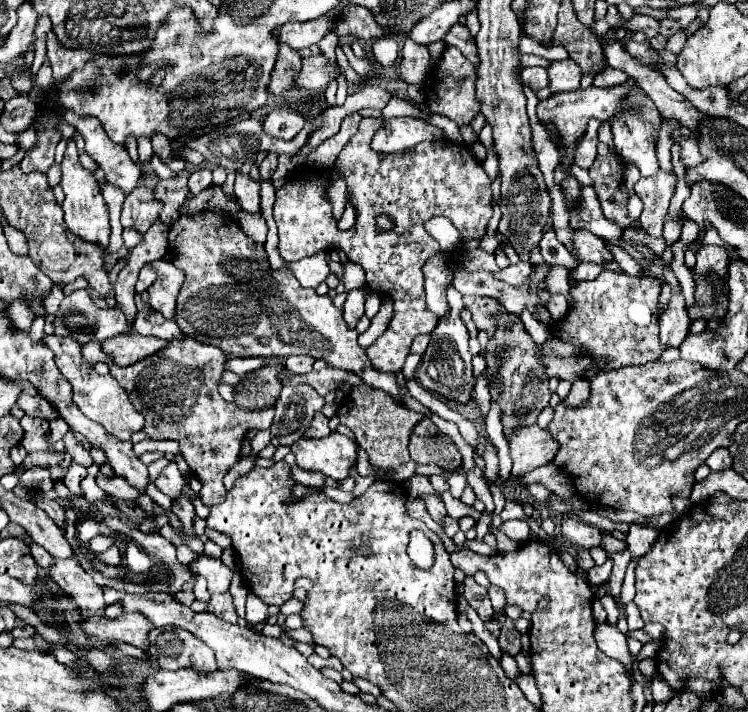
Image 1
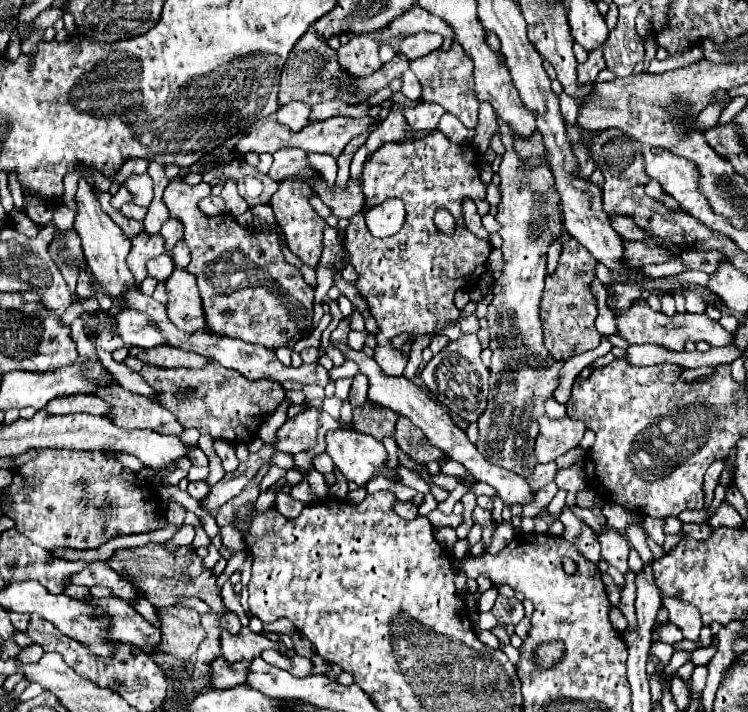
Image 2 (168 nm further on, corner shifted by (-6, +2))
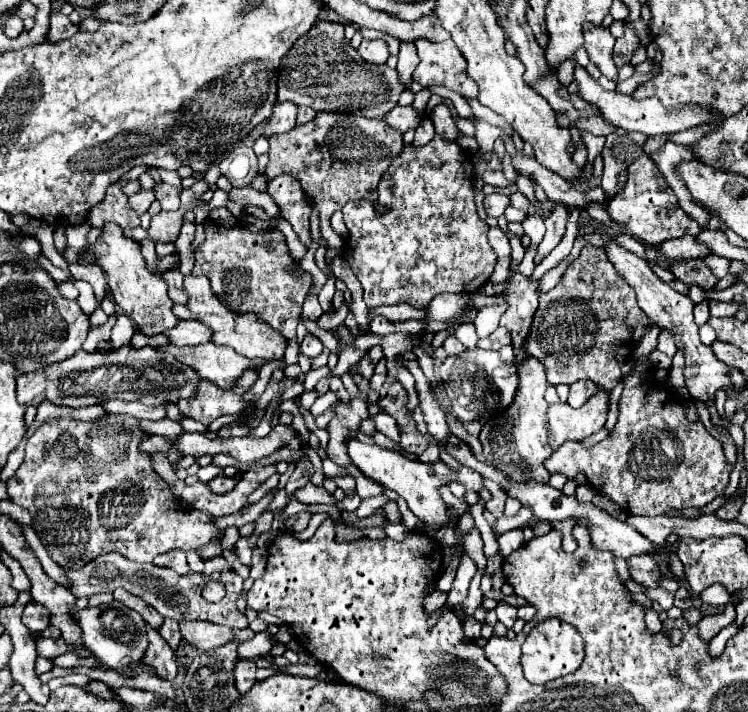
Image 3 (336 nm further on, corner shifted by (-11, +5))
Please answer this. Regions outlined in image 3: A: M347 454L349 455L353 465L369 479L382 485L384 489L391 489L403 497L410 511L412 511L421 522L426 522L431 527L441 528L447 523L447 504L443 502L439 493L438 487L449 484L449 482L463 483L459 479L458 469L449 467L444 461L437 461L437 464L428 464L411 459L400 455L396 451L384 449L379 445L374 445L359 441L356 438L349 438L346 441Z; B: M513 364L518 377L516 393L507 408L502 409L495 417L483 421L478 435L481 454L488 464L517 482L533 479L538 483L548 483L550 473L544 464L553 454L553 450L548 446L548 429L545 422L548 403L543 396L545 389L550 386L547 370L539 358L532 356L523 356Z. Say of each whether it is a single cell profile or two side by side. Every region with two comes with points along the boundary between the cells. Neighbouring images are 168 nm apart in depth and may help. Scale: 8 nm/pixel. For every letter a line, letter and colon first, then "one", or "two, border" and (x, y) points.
A: one
B: one

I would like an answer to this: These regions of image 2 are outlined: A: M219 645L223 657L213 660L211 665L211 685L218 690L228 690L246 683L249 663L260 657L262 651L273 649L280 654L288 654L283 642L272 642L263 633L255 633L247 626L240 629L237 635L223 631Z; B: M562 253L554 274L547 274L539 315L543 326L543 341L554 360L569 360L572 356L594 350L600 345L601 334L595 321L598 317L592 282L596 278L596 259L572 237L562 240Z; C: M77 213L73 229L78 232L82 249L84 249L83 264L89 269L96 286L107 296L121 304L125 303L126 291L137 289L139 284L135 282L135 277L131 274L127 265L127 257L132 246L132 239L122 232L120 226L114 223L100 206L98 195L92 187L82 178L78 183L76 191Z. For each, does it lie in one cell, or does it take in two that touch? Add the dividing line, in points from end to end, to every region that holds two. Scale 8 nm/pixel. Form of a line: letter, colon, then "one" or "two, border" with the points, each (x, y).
A: two, border (223, 656), (230, 663), (242, 660), (249, 662)
B: one
C: one

